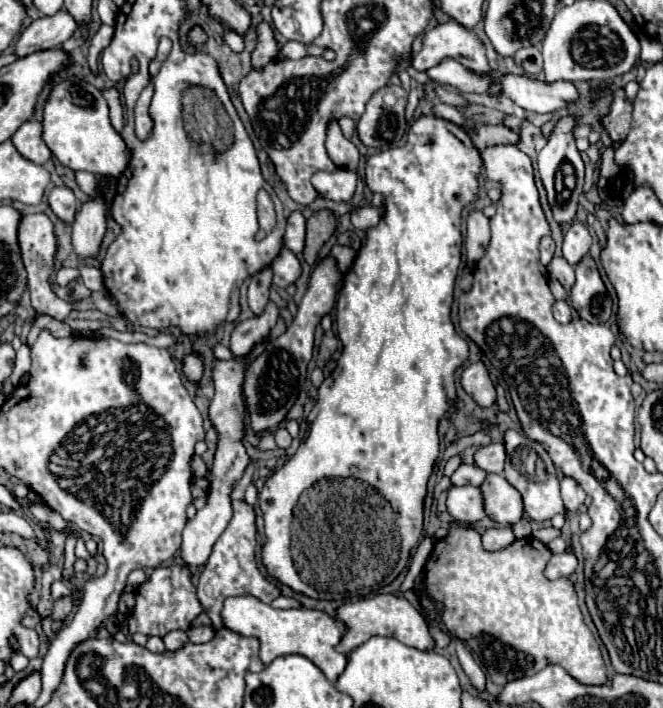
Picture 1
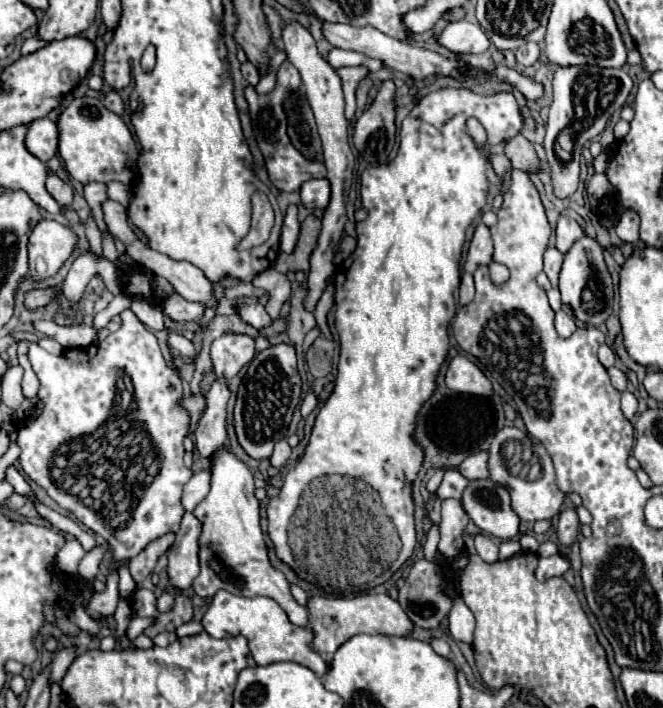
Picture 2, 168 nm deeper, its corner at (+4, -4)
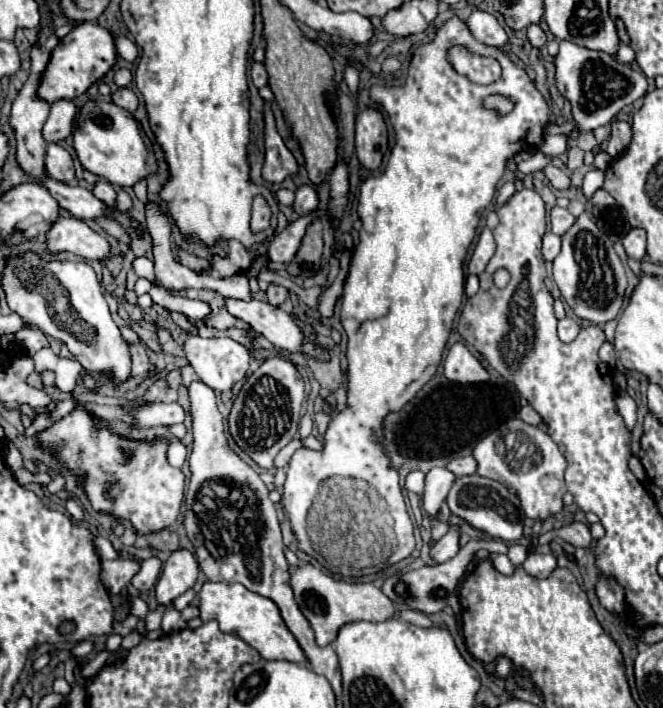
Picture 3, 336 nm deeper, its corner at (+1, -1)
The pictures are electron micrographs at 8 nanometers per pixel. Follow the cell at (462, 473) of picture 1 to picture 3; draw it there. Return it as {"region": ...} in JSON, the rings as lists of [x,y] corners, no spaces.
{"region":[[[434,467],[428,471],[426,489],[422,493],[422,507],[426,509],[430,519],[434,519],[434,515],[438,513],[440,505],[448,497],[448,491],[452,489],[454,481],[456,481],[456,475],[450,473],[446,467]]]}

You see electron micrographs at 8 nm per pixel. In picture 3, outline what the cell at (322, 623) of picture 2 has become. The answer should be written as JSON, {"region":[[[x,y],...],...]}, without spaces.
{"region":[[[300,565],[298,569],[292,571],[290,585],[294,589],[296,601],[300,611],[306,615],[310,621],[314,633],[316,633],[316,643],[320,647],[330,645],[340,627],[354,623],[354,621],[372,621],[372,623],[382,623],[388,621],[396,615],[394,603],[382,593],[372,583],[346,583],[346,581],[334,581],[330,575],[322,573],[322,569],[316,569],[314,565]]]}

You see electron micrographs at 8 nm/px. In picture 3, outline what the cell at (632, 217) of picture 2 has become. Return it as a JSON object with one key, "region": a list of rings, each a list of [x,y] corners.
{"region":[[[632,227],[622,243],[630,257],[640,261],[646,255],[646,231],[642,227]]]}

